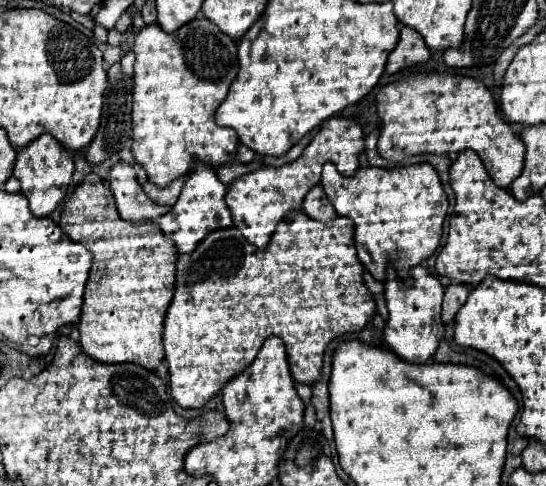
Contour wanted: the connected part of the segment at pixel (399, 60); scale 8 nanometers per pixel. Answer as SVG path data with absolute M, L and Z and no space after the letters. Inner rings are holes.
M402 26L400 28L400 38L398 38L398 44L396 48L390 52L388 56L388 64L386 64L386 72L388 74L394 74L410 64L420 64L420 62L426 62L430 52L428 52L428 46L422 44L422 36L418 36L418 32L414 32L412 28L408 26Z

